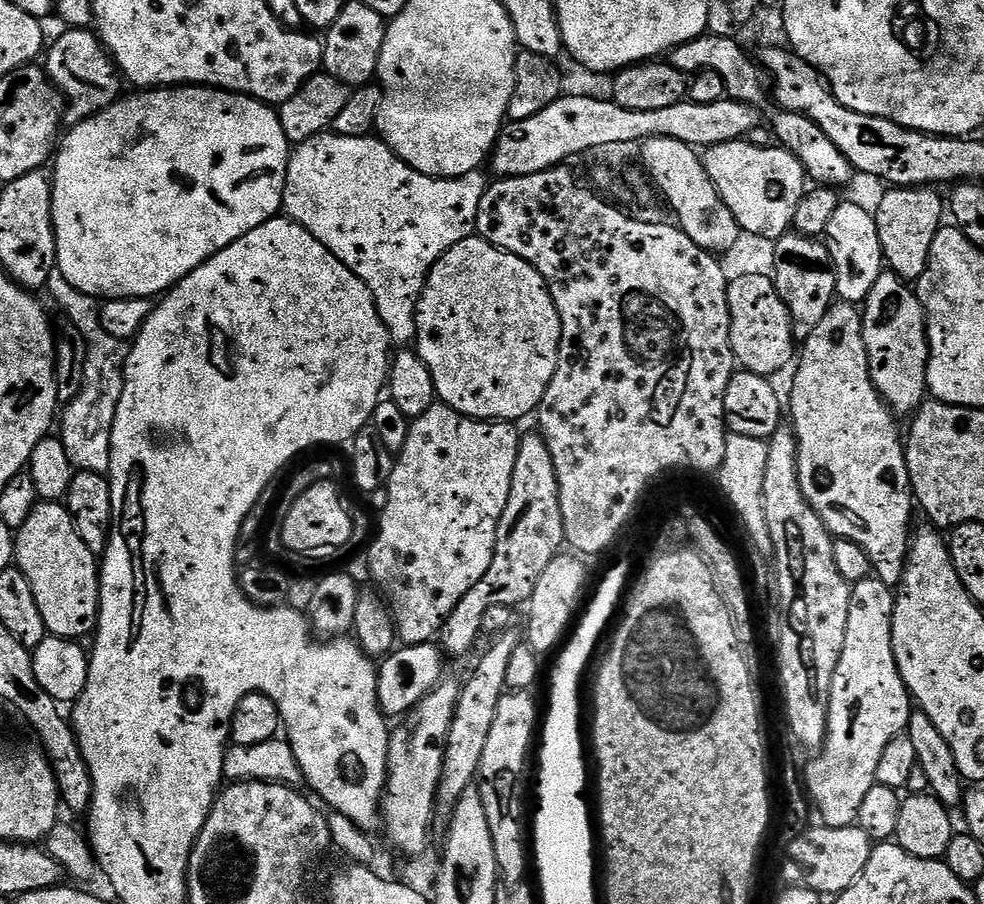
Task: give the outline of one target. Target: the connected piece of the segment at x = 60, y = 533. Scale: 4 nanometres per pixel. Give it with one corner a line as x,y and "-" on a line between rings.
40,502
16,532
15,567
26,574
30,590
34,590
34,602
38,602
38,614
42,614
45,629
53,636
79,641
80,636
91,637
100,622
100,564
97,553
91,552
82,542
80,532
67,507
60,502

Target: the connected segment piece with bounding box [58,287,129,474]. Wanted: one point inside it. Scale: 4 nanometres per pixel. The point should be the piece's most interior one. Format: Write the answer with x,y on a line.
85,427

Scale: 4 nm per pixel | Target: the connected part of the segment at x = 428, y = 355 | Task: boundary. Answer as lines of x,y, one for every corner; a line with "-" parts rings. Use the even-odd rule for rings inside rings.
475,234
468,236
462,242
458,242
430,270
426,286
420,295
420,301
416,307
416,338
415,351
419,352
422,362
430,370
430,378
436,387
436,395
443,403
447,404
455,412
464,416
470,416
474,420
486,420
489,422
517,422
523,416
528,416
537,411
540,400
546,394
550,386
550,378
554,378
556,363
560,357
560,319
558,310
550,298
548,288
544,285
542,274
534,270
532,264
527,264
522,258
510,254
501,248
495,248
490,242
486,242
481,236

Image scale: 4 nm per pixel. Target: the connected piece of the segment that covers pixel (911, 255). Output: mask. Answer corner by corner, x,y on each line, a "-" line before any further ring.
899,186
888,190
880,200
880,205
874,208
878,238
881,240
881,250
887,267
895,272
905,282
915,282
926,270
926,262
930,258
930,242
934,242
937,232
942,227
940,219
946,216
946,200
939,196
937,189
932,186
918,188
901,188

